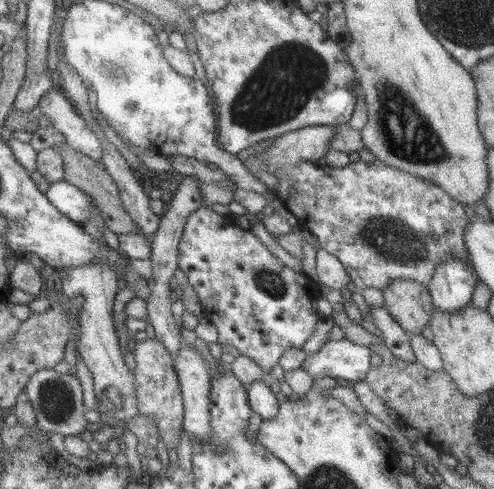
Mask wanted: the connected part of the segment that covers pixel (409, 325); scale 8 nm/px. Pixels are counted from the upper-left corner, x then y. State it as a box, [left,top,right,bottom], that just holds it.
[383,280,432,335]

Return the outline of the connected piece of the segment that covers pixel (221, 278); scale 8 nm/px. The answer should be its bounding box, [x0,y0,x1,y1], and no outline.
[177,204,322,374]

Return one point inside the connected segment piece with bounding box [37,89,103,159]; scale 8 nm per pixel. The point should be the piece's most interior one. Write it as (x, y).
(64, 115)

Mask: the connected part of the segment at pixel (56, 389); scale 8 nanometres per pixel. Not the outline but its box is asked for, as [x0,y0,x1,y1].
[27,368,88,437]

